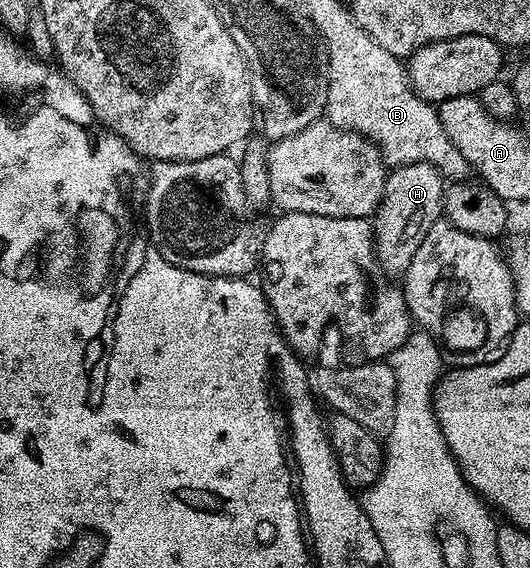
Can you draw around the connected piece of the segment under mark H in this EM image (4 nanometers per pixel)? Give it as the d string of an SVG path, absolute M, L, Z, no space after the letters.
M415 163L395 167L387 174L387 187L379 208L373 214L375 231L375 260L378 268L384 269L391 277L402 278L421 239L429 235L429 227L440 220L443 211L445 178L429 163Z

